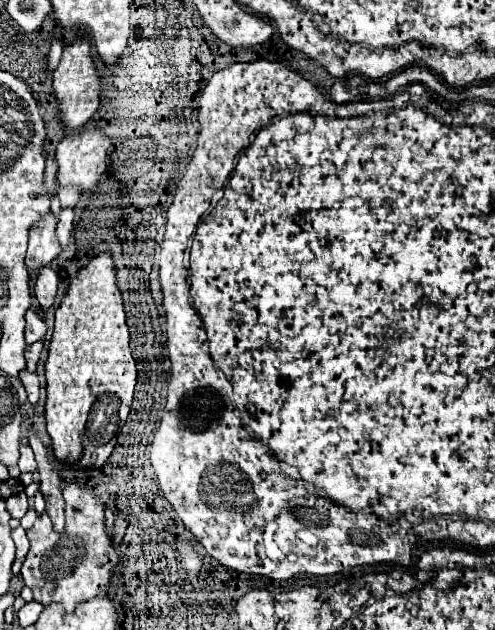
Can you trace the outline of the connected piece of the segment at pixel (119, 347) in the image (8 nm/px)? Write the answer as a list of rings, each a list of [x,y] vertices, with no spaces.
[[[109,253],[93,257],[87,267],[79,269],[57,307],[45,377],[45,421],[57,461],[85,471],[101,469],[127,419],[137,381],[123,301]]]

